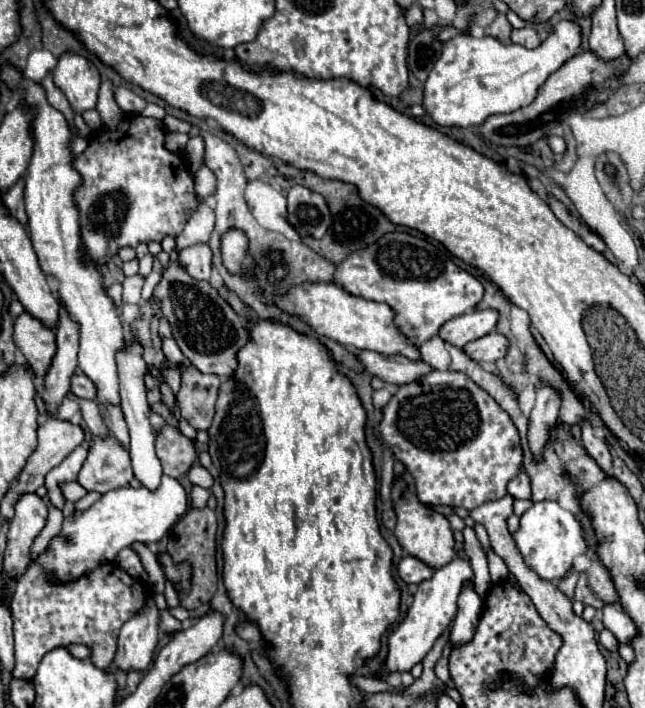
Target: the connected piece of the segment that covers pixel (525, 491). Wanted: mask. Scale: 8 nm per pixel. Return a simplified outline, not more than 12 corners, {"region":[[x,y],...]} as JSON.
{"region":[[521,470],[507,492],[513,498],[531,498],[529,476]]}

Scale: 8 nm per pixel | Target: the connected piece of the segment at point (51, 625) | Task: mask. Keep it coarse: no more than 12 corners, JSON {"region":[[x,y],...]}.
{"region":[[39,564],[11,600],[15,678],[69,644],[107,668],[149,588],[115,564],[57,584]]}

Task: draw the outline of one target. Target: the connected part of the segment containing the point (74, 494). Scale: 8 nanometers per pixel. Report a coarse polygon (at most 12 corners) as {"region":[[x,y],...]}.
{"region":[[63,482],[65,500],[77,502],[87,494],[77,482]]}

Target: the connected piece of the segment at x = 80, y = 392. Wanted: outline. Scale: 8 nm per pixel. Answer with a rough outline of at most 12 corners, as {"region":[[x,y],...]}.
{"region":[[83,374],[71,378],[69,392],[93,400],[93,382]]}

